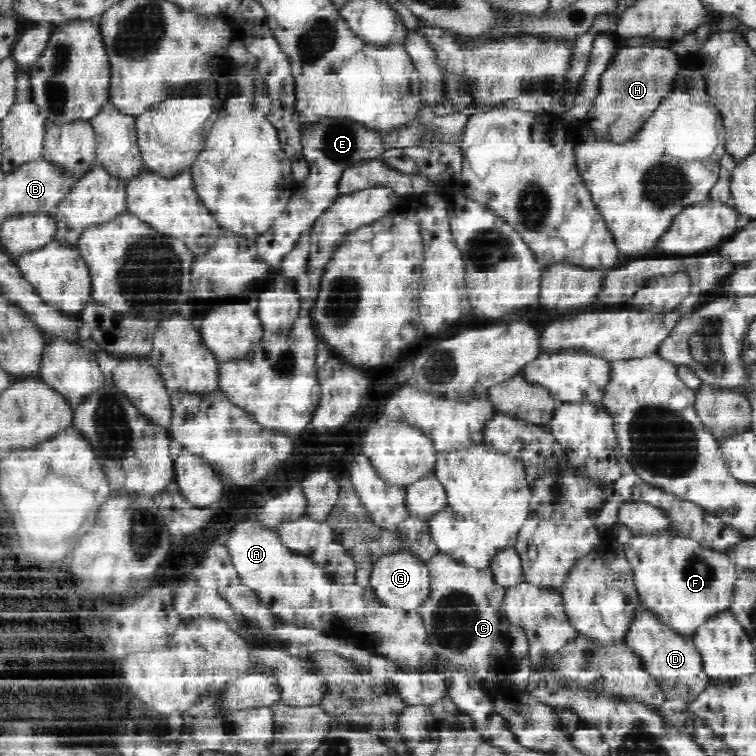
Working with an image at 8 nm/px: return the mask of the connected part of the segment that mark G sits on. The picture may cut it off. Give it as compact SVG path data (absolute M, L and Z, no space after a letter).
M398 550L383 555L372 566L371 589L386 606L405 612L419 612L431 591L431 578L427 562L414 555L412 550Z

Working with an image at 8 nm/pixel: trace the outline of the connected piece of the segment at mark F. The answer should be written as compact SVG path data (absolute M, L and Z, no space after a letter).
M633 534L625 544L625 554L633 570L633 581L639 598L662 622L680 634L693 635L710 614L716 614L731 606L741 570L727 550L714 550L696 538L684 534Z

